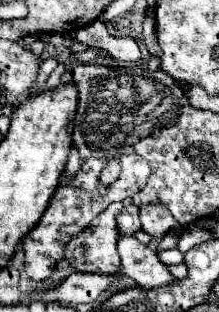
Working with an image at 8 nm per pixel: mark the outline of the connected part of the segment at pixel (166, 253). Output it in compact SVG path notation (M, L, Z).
M178 249L163 250L158 253L159 259L165 265L181 264L184 260L184 256Z

